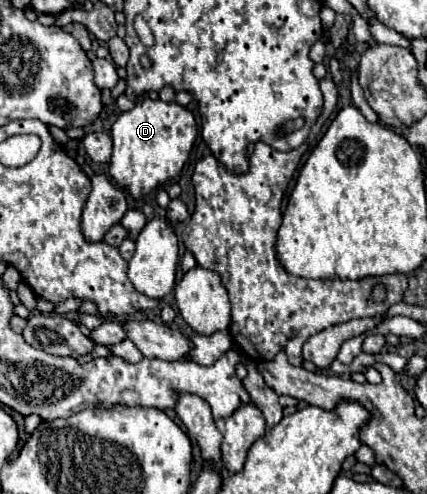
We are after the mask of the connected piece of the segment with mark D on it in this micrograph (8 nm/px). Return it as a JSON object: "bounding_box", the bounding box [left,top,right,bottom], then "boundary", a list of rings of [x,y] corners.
{"bounding_box":[109,99,197,199],"boundary":[[[145,99],[131,111],[117,115],[113,123],[113,157],[109,161],[109,175],[117,185],[125,187],[133,199],[141,199],[183,169],[195,137],[197,123],[191,111],[177,103]]]}

